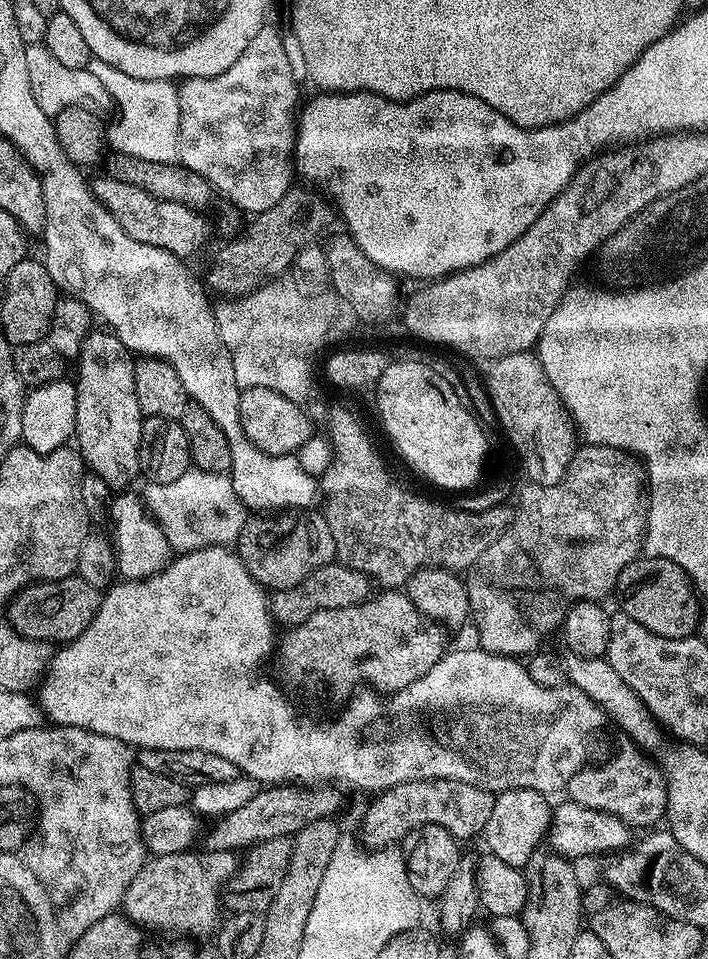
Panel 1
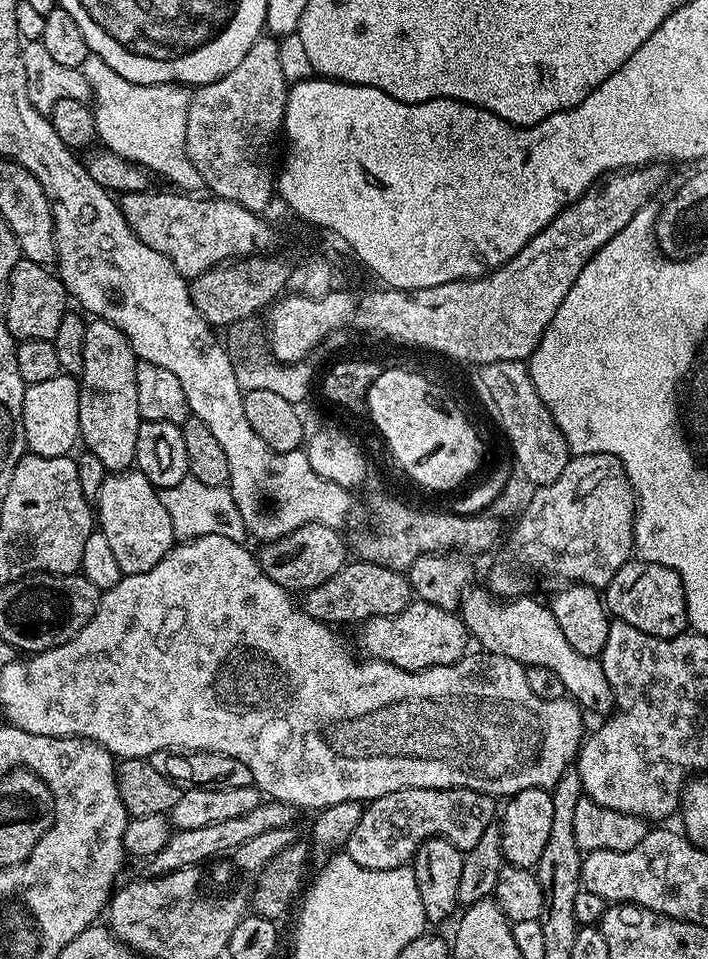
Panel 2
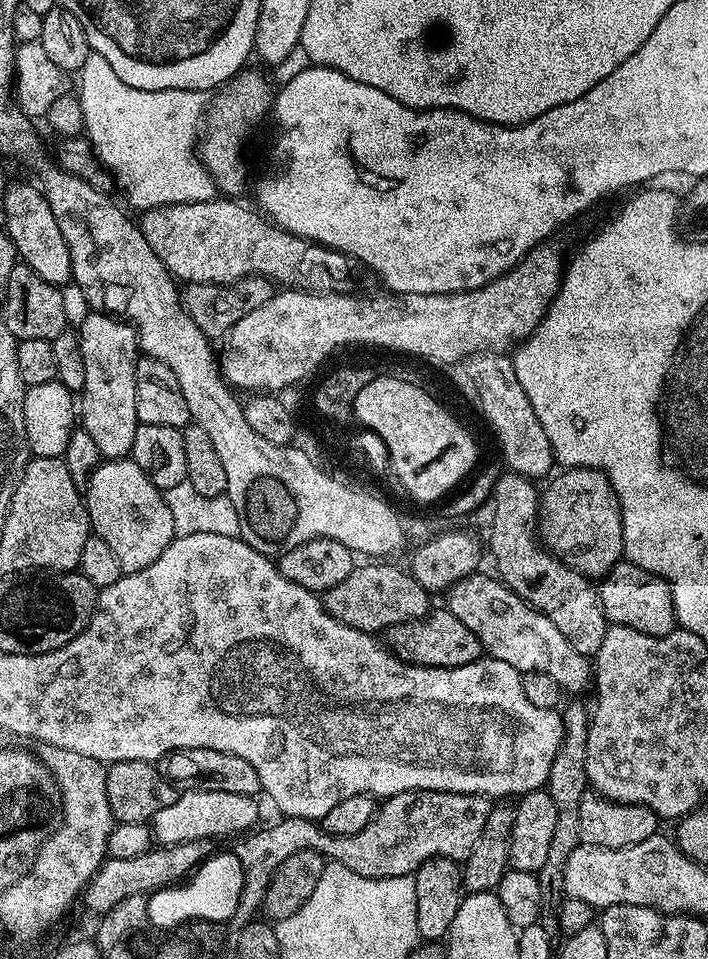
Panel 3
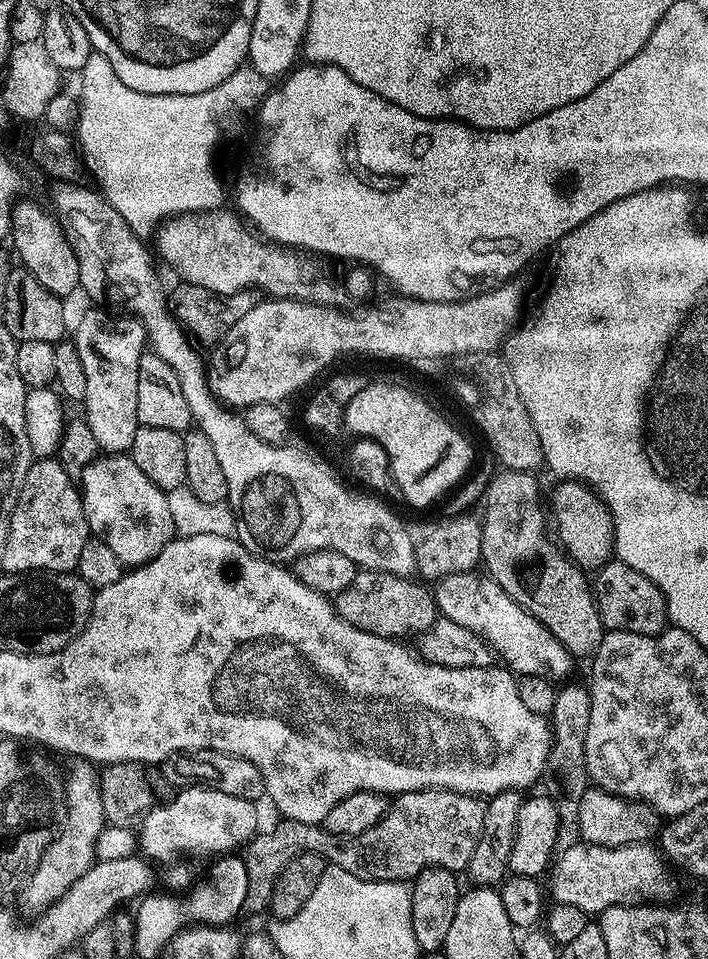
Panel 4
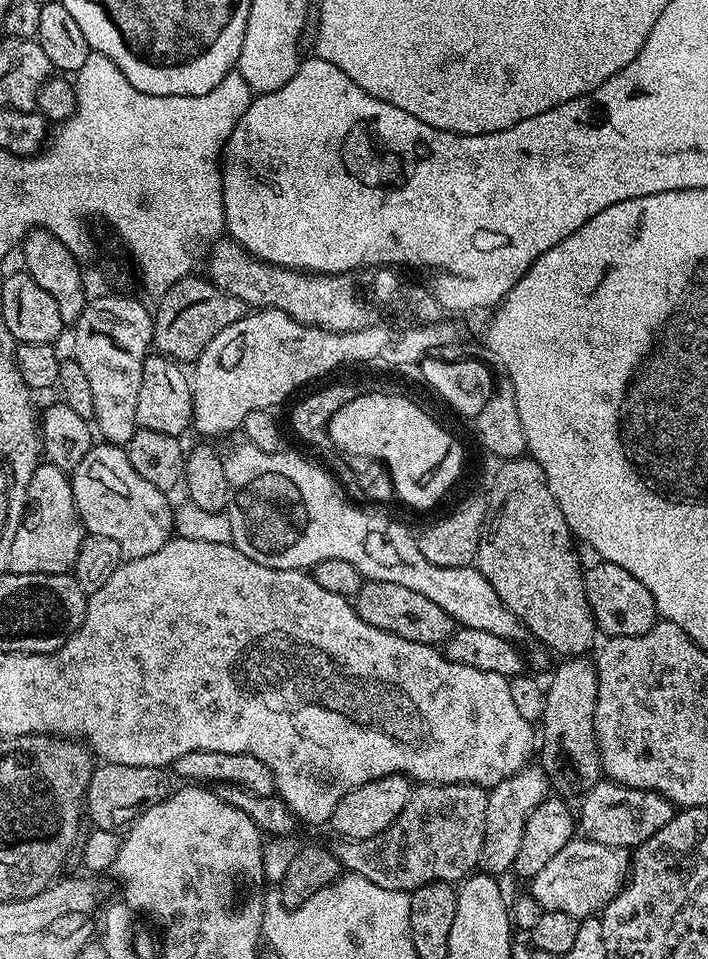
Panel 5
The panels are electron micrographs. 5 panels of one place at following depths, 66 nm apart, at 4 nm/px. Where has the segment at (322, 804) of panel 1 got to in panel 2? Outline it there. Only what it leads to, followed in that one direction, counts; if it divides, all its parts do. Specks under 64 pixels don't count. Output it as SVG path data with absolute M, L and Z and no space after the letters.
M265 799L250 814L238 814L238 818L226 818L226 822L210 822L210 826L198 826L197 828L182 828L173 831L171 838L148 861L148 872L153 876L164 876L174 870L204 866L207 860L215 861L223 857L223 852L232 852L235 848L251 845L254 838L266 834L266 830L278 830L279 828L291 828L297 822L297 809L281 800Z

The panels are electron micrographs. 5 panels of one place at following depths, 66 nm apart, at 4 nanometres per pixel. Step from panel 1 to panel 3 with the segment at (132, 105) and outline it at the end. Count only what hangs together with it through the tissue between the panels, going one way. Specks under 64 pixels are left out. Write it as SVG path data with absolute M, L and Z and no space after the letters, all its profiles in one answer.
M89 51L86 62L79 70L78 79L78 95L86 139L92 145L101 164L114 177L115 183L124 187L129 209L147 210L161 208L167 204L194 204L217 199L217 186L204 169L198 151L202 121L210 104L205 93L194 90L138 90L134 86L126 86L126 82L122 82L122 78L114 74L110 62L106 62L102 54L94 51Z

